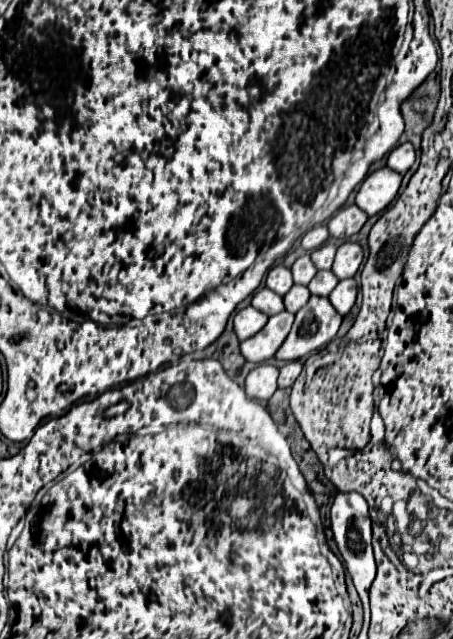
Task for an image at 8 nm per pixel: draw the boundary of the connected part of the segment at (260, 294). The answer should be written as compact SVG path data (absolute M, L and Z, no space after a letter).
M262 288L254 294L252 298L252 306L260 312L264 312L266 316L272 316L272 314L278 314L284 310L284 302L280 296L276 296L276 292L268 290L268 288Z

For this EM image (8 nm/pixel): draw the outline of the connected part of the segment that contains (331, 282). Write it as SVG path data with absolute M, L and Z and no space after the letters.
M322 270L312 278L312 282L308 284L308 290L310 294L316 294L316 296L330 296L336 284L338 284L338 278L330 270Z

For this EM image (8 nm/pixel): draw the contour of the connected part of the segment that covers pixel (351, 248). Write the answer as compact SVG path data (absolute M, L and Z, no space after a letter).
M344 242L344 244L338 248L338 252L336 252L332 272L334 272L340 280L352 278L352 276L358 272L358 268L360 268L360 264L362 264L362 258L364 258L364 254L362 254L360 244L356 244L356 242Z

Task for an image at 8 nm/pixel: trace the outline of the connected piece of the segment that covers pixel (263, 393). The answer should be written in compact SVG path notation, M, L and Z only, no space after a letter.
M260 364L246 378L246 386L244 386L246 394L254 400L266 402L278 390L276 380L278 380L278 368L272 364Z

